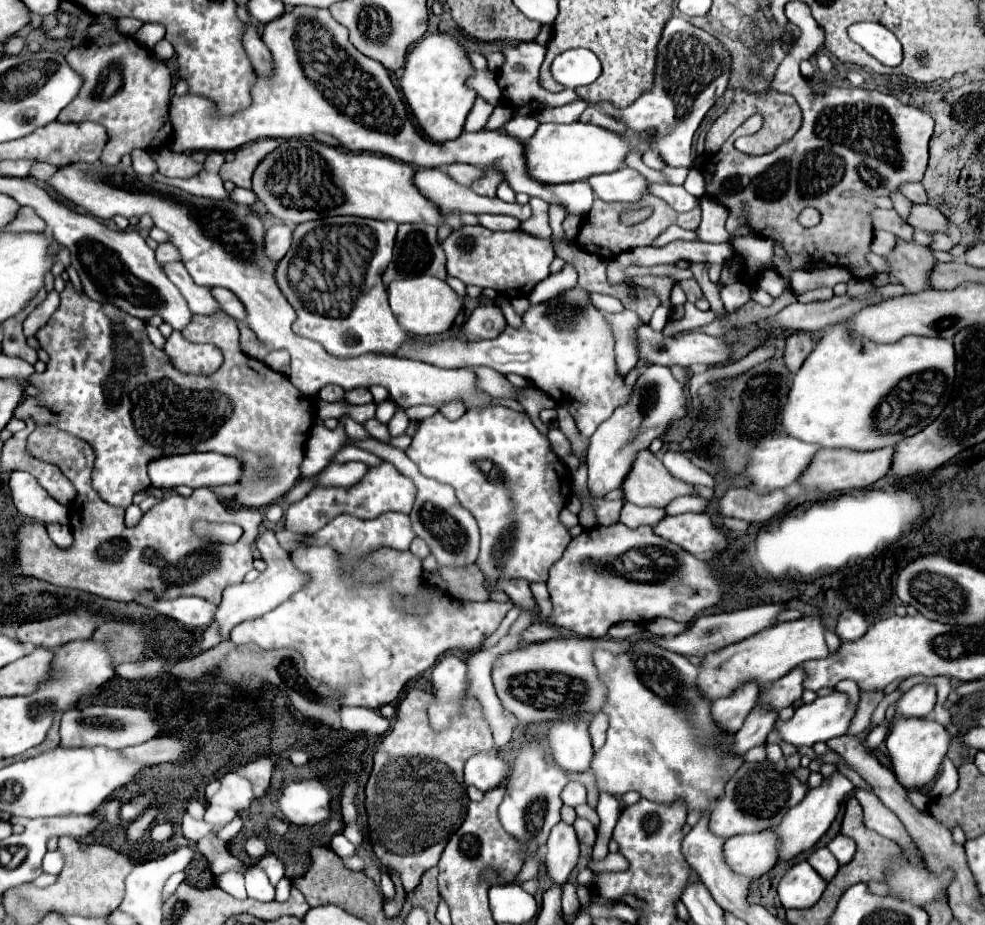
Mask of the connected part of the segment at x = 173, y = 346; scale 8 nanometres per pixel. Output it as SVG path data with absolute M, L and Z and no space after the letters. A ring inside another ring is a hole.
M172 332L172 336L168 338L168 350L164 348L164 352L168 352L168 358L172 362L172 366L176 370L180 370L182 374L212 374L214 370L218 370L222 366L222 352L214 346L214 344L194 344L188 342L180 332Z

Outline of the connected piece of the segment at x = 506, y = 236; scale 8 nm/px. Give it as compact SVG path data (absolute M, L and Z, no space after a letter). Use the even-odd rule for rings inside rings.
M480 224L478 226L462 226L462 230L452 232L442 242L442 248L446 252L446 270L450 276L460 278L464 284L474 284L480 288L492 288L506 298L526 298L530 294L528 288L534 288L540 280L544 280L550 274L550 264L554 260L554 250L552 250L550 238L536 238L528 246L528 232L524 232L524 230L492 232Z

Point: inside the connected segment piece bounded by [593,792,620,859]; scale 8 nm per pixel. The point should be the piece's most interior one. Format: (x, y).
(608, 811)

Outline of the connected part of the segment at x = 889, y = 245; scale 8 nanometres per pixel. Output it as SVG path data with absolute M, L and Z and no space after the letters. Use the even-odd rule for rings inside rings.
M876 232L874 234L874 242L872 242L872 252L886 258L894 250L896 242L898 242L898 238L894 234L890 234L890 232Z

